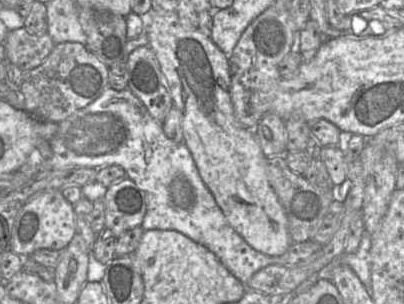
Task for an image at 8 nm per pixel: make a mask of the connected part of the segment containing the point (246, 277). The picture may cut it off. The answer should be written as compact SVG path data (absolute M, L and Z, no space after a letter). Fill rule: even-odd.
M107 87L92 103L59 122L49 144L52 150L49 159L44 160L36 148L26 164L36 165L42 174L76 167L122 167L126 177L145 193L146 213L141 224L143 231L158 229L182 233L212 252L245 287L257 271L272 265L272 256L253 249L229 225L213 194L202 181L185 143L169 139L162 124L151 117L146 107L128 88L116 91ZM177 177L185 177L193 188L195 199L189 208L180 208L172 201L170 185Z

